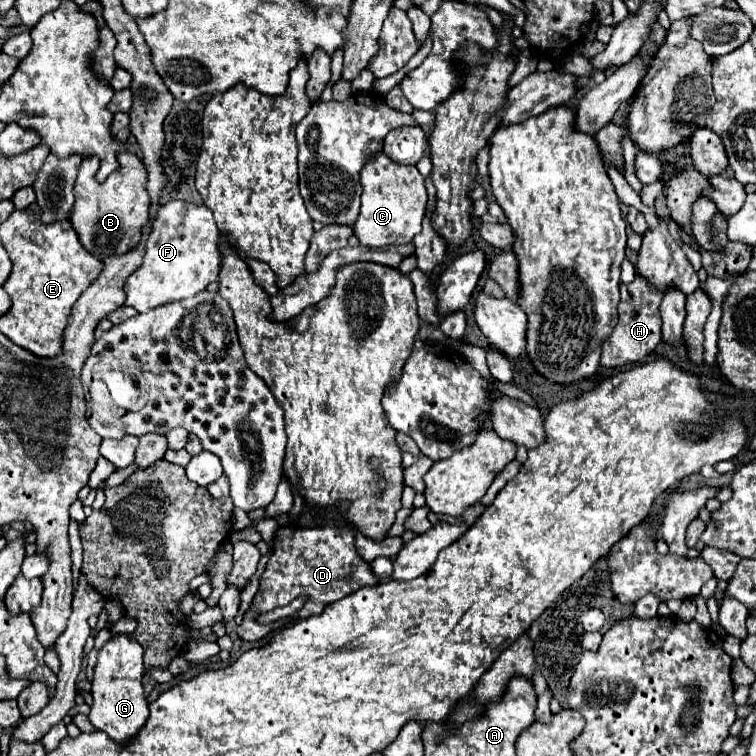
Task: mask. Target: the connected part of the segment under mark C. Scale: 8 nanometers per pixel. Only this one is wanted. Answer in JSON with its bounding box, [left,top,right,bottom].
[353,153,427,247]

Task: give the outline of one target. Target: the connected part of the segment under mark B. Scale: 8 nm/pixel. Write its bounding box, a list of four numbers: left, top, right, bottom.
[71,151,149,253]

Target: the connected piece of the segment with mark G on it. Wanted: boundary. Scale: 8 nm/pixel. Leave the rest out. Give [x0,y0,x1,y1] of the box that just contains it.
[89,635,149,743]

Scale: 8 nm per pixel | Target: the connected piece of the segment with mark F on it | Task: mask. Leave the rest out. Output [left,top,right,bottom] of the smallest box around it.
[123,201,221,313]

